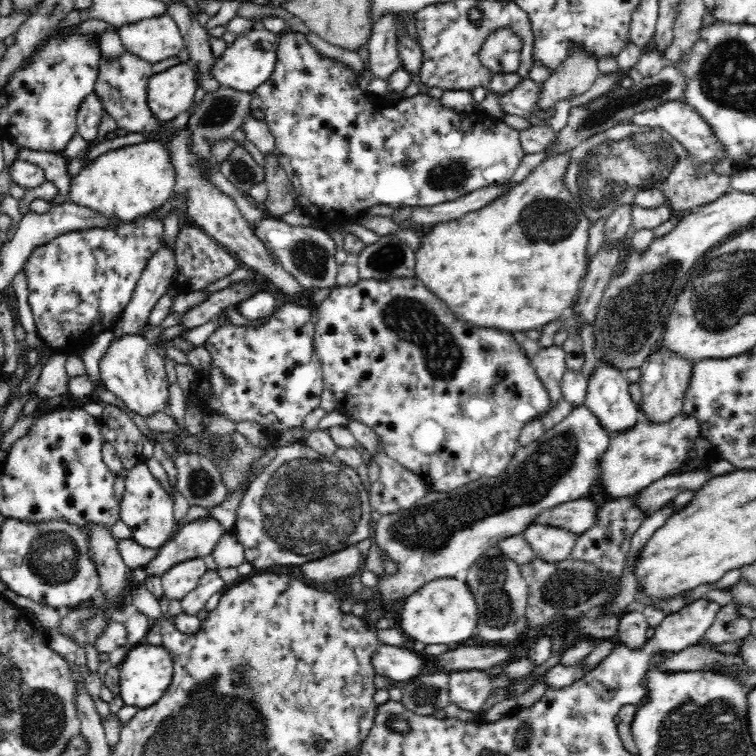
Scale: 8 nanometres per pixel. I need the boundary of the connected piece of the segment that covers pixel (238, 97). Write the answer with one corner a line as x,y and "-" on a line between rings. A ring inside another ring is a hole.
218,87
213,91
206,91
200,103
192,110
192,114
187,122
187,132
189,132
189,149
195,154
197,165
201,176
207,182
212,181
212,168
216,166
216,158
212,154
212,148
216,142
230,140
236,134
236,130
243,130
244,122
251,114
252,97
254,93
239,91
230,87

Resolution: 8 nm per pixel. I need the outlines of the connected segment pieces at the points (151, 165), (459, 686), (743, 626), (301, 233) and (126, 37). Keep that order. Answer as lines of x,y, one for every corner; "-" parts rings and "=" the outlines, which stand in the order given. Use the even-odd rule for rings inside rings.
158,139
142,143
126,145
111,149
86,163
77,177
71,180
68,200
98,210
106,217
116,217
122,221
130,221
142,217
157,209
170,195
176,186
176,169
172,163
172,153
166,143
=
456,671
448,672
450,687
450,702
460,709
474,714
481,714
484,702
496,687
507,687
517,680
506,680
503,673
491,679
488,671
=
732,603
720,607
714,624
704,633
703,638
715,645
736,642
751,634
750,618
738,611
=
267,216
256,223
253,231
264,247
282,264
282,267
301,282
307,291
315,288
331,289
336,286
339,270
339,266
335,263
336,247
324,230
310,226
295,228
281,218
=
168,13
124,24
118,32
126,50
152,64
178,56
185,47
180,28

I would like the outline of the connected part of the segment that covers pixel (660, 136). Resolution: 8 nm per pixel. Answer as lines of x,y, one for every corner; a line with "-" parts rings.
633,122
618,124
602,134
588,137
569,153
569,164
561,182
579,203
590,225
606,220
616,208
633,204
633,196
642,189
661,190
675,210
690,210
710,204
729,193
730,179
715,173
695,176
693,158
680,142
666,130
636,126

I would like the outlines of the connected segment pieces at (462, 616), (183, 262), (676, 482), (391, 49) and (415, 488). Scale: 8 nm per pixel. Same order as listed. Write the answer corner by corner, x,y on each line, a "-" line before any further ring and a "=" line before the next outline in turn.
437,578
427,582
405,600
400,617
402,632
411,639
426,644
463,644
478,628
478,603
465,580
=
194,225
179,232
173,250
176,272
170,288
178,291
178,294
194,293
206,289
209,284
223,279
243,266
236,256
230,254
224,246
=
704,469
696,471
677,472
655,480
640,492
641,508
649,514
665,508
669,502
684,490
700,490
711,473
=
396,14
380,18
372,27
373,32
368,40
369,61
375,78
388,81
394,71
401,68
399,52
396,48
=
349,420
346,427
350,430
354,439
364,446
364,449
371,454
372,460
380,467
379,478
373,482
371,486
372,492
368,494
369,502
372,504
371,509
384,516
399,514
401,511
412,508
415,502
418,502
426,494
426,489
430,489
430,486
414,473
414,471
404,468
402,464
390,458
379,447
381,444
380,440
370,426
366,426
366,424
358,422
358,420

